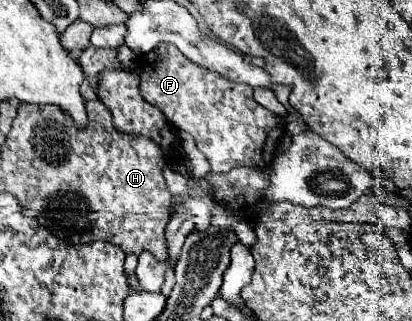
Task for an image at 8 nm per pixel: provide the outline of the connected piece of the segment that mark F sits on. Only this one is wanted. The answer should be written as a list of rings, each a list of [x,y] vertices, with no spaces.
[[[161,43],[153,53],[139,57],[139,63],[143,67],[139,85],[141,97],[161,109],[179,131],[187,131],[195,137],[211,171],[227,173],[233,167],[263,169],[271,165],[275,147],[285,131],[285,121],[255,103],[251,87],[229,83],[229,79],[221,79],[221,75],[213,75],[213,71],[189,63],[185,55],[169,43]]]

